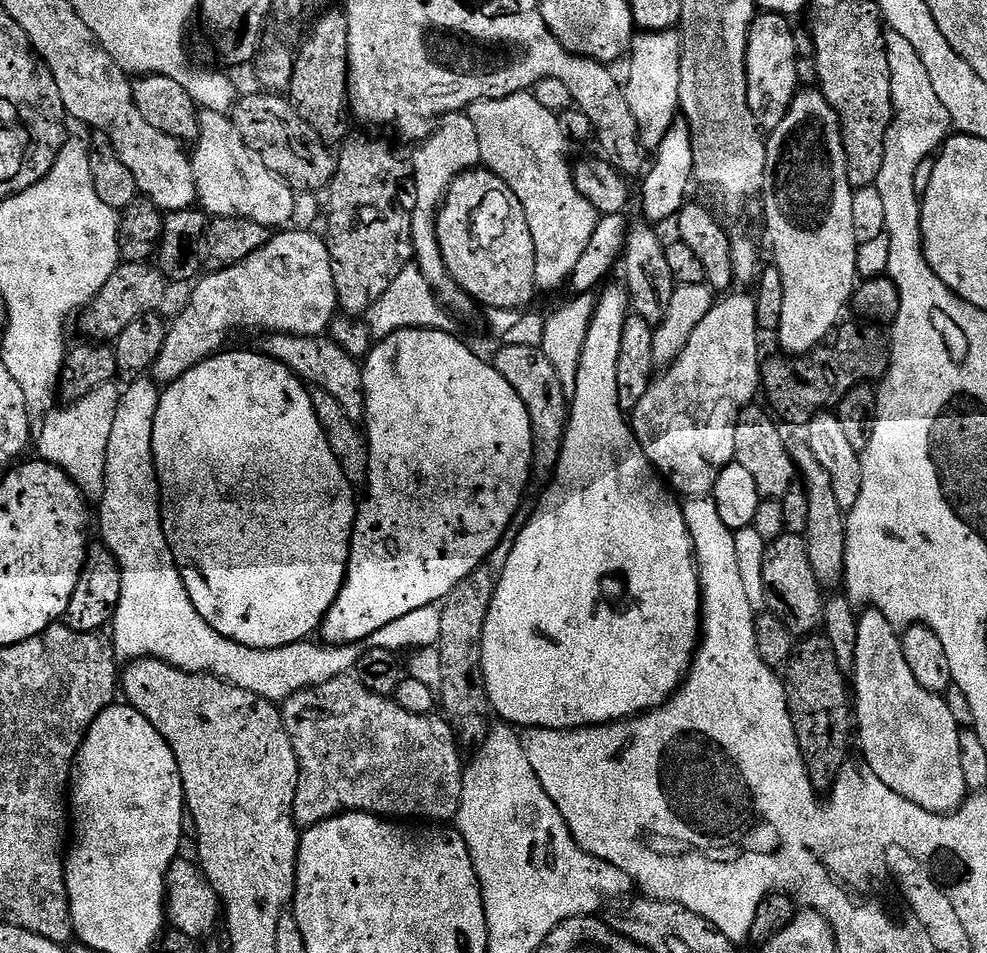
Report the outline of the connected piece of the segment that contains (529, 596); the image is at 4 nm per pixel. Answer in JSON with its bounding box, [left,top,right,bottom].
[482,283,702,730]

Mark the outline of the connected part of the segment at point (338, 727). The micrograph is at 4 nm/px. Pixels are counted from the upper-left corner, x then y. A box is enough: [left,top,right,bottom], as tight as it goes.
[282,674,462,826]

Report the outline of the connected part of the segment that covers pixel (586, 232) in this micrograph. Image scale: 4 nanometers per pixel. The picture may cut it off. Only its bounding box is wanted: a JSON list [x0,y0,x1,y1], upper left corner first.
[466,91,598,293]

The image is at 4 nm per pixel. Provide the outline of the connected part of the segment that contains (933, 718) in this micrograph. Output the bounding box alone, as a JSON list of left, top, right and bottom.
[850,611,968,815]

